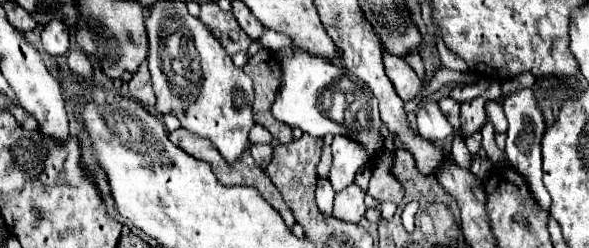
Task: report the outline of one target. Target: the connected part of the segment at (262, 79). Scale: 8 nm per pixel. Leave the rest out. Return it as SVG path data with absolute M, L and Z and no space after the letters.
M260 49L254 57L248 59L248 63L242 67L248 77L254 81L254 121L262 127L266 127L274 139L280 143L292 141L292 127L286 127L284 123L278 123L270 115L270 103L274 103L274 95L278 93L282 71L278 71L278 57L268 51Z

